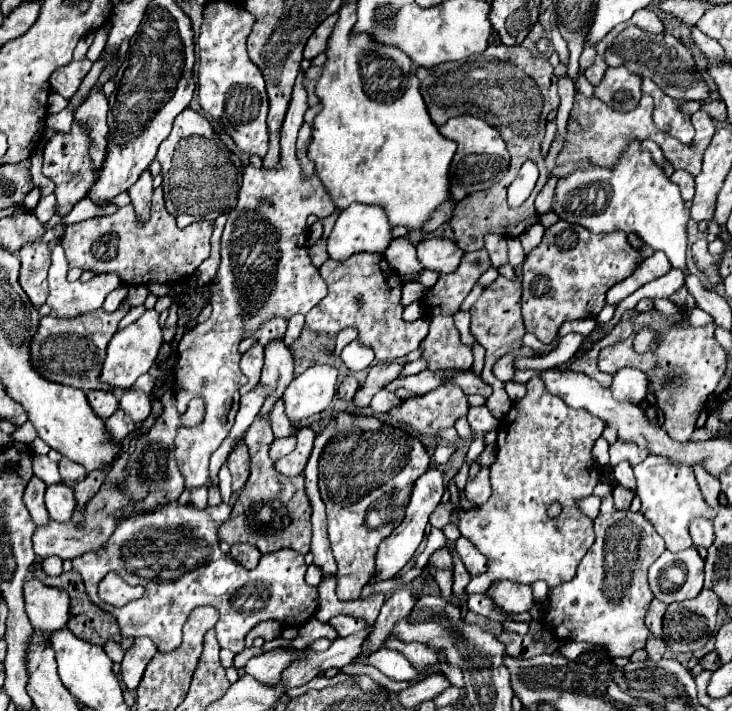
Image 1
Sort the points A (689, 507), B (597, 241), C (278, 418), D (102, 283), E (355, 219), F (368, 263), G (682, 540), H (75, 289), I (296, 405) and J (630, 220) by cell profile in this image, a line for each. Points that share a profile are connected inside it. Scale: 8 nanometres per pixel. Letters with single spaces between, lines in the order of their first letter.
A G
B
C
D H
E
F
I
J

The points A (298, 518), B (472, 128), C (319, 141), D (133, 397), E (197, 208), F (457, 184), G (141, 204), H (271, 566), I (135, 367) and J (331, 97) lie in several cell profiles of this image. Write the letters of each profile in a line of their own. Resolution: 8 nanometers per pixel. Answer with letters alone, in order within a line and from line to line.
A
B F
C J
D
E
G
H
I

